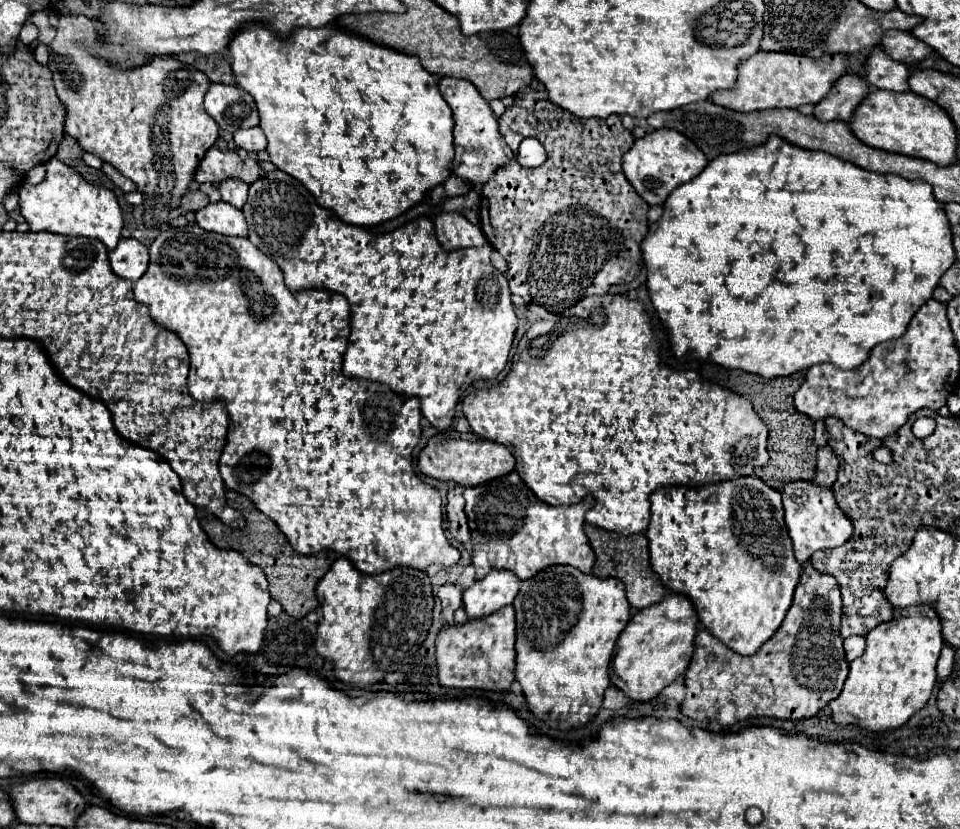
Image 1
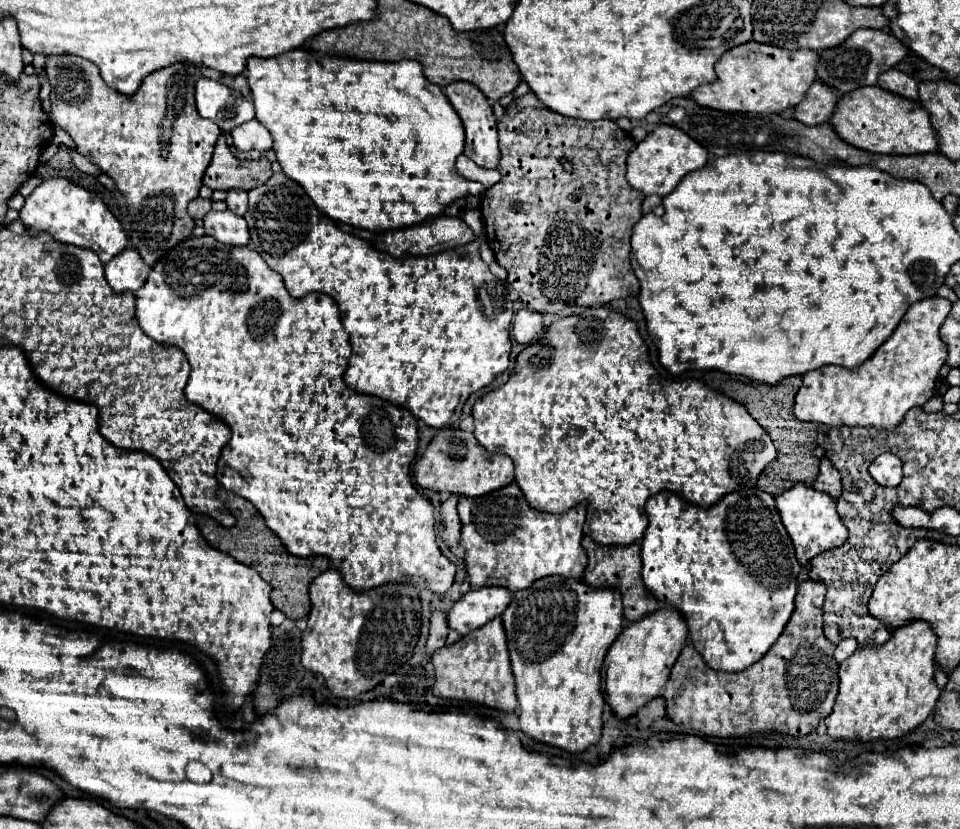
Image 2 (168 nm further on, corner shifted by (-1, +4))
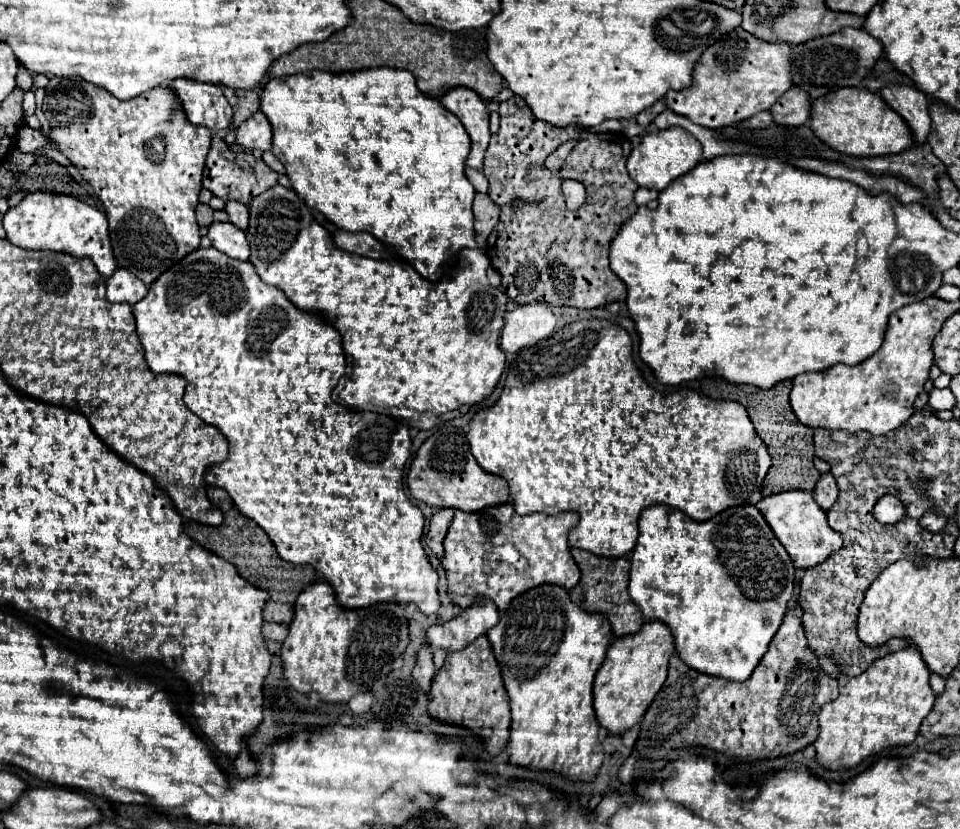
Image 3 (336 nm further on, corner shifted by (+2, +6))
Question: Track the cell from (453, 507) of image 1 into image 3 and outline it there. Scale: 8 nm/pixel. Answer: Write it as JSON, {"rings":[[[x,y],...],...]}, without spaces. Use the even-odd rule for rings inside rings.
{"rings":[[[438,509],[438,511],[432,515],[430,523],[428,523],[426,545],[428,545],[428,549],[430,549],[434,555],[438,555],[438,557],[442,557],[442,553],[444,553],[442,541],[444,541],[446,533],[448,533],[448,527],[450,527],[450,523],[452,523],[452,517],[454,517],[454,511],[452,511],[452,509]]]}

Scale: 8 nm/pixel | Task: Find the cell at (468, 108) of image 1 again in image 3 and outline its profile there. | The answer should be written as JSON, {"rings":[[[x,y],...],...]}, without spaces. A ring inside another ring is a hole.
{"rings":[[[466,87],[450,89],[440,99],[440,103],[460,119],[460,123],[464,125],[464,129],[468,131],[468,135],[472,139],[472,149],[466,159],[468,167],[482,169],[484,153],[488,149],[488,139],[490,139],[486,103],[474,91],[466,89]]]}

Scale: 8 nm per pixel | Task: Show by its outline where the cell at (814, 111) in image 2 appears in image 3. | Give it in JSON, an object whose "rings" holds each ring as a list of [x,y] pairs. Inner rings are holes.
{"rings":[[[798,87],[788,89],[788,93],[784,93],[784,97],[780,97],[780,101],[776,101],[776,105],[772,105],[770,113],[772,113],[772,119],[776,125],[782,125],[782,127],[806,125],[810,119],[808,93]]]}

